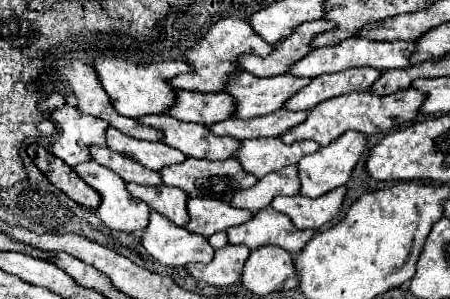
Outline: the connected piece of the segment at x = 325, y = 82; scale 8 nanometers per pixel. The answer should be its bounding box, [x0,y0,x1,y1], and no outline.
[287,68,379,110]

